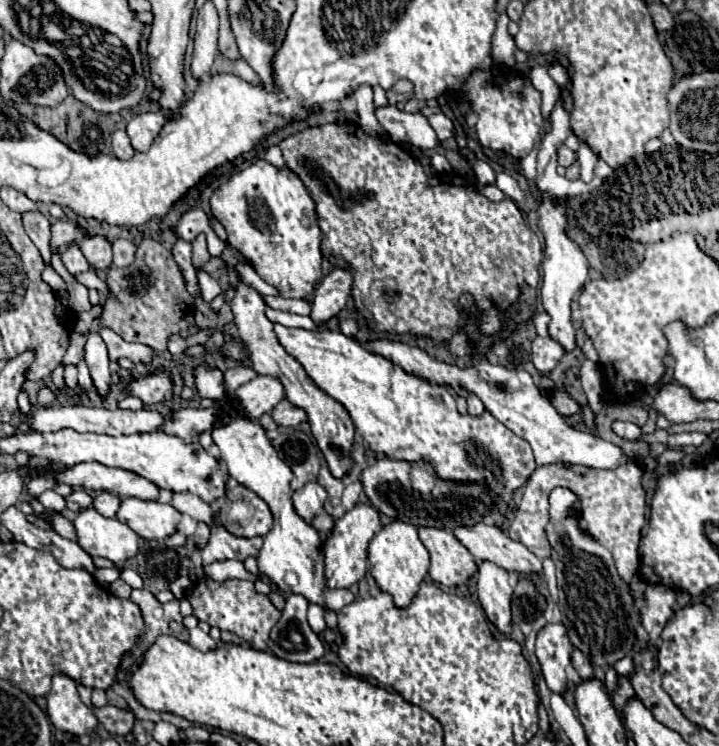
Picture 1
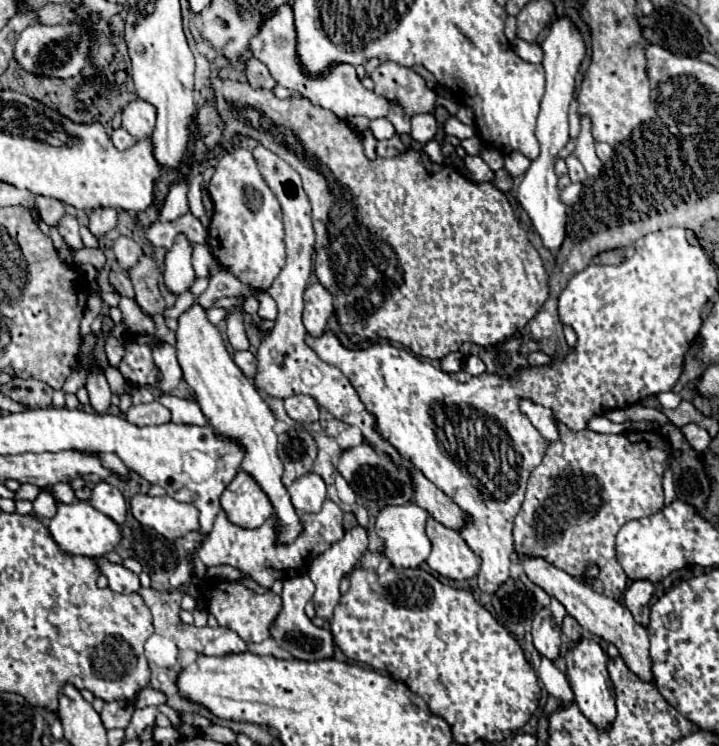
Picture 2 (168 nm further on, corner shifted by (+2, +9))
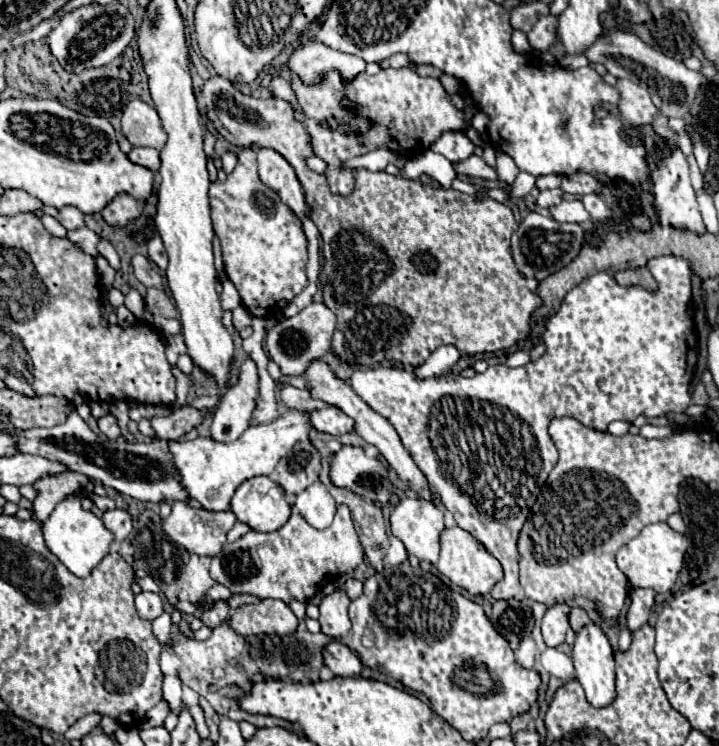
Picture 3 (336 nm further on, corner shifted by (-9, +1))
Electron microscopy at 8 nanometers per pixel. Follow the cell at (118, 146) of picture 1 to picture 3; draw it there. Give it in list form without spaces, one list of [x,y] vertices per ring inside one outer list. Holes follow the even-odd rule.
[[[134,146],[134,148],[132,148],[132,152],[128,154],[128,158],[130,158],[134,164],[146,166],[146,168],[150,168],[150,170],[154,170],[154,172],[160,168],[158,150],[148,148],[148,146]]]

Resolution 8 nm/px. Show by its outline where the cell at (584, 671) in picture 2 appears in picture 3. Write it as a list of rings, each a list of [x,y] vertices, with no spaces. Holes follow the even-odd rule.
[[[588,624],[576,634],[572,662],[576,668],[576,680],[582,684],[588,702],[594,708],[604,708],[616,698],[616,674],[614,674],[614,652],[598,624]]]

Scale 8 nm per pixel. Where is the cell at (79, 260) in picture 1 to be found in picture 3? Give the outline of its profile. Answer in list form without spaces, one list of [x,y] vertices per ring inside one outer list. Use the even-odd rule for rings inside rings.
[[[62,208],[58,214],[58,222],[66,230],[78,230],[84,228],[84,214],[78,208]]]

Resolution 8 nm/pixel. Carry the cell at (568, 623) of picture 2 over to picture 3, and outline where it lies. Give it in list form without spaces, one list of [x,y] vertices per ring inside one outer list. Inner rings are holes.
[[[572,608],[572,610],[570,610],[570,626],[572,626],[572,630],[578,632],[578,630],[584,628],[586,624],[590,624],[588,614],[586,614],[582,608]]]

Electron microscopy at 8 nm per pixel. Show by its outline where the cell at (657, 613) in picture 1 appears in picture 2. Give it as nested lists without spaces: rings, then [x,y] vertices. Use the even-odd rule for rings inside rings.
[[[637,580],[627,588],[627,592],[623,596],[625,606],[629,608],[629,612],[641,626],[649,624],[649,600],[651,600],[653,592],[655,592],[655,586],[651,582]]]

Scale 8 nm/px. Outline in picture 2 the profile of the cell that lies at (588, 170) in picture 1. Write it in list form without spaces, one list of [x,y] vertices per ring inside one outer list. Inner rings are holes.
[[[569,184],[567,188],[561,190],[561,202],[565,206],[571,206],[579,200],[579,194],[581,194],[581,184]]]

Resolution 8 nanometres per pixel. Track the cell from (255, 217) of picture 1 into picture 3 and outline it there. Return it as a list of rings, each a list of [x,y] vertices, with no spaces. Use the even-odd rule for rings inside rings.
[[[242,150],[238,164],[226,182],[210,184],[210,208],[214,232],[222,242],[224,270],[240,290],[246,310],[260,318],[276,318],[286,304],[298,296],[306,280],[306,236],[302,222],[288,212],[288,206],[258,178],[256,152]]]

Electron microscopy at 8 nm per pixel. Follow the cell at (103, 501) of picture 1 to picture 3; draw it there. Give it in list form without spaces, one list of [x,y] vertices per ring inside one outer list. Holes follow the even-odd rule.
[[[124,508],[106,510],[104,516],[102,516],[102,520],[104,520],[104,526],[114,534],[116,542],[122,542],[132,532],[132,516]]]

